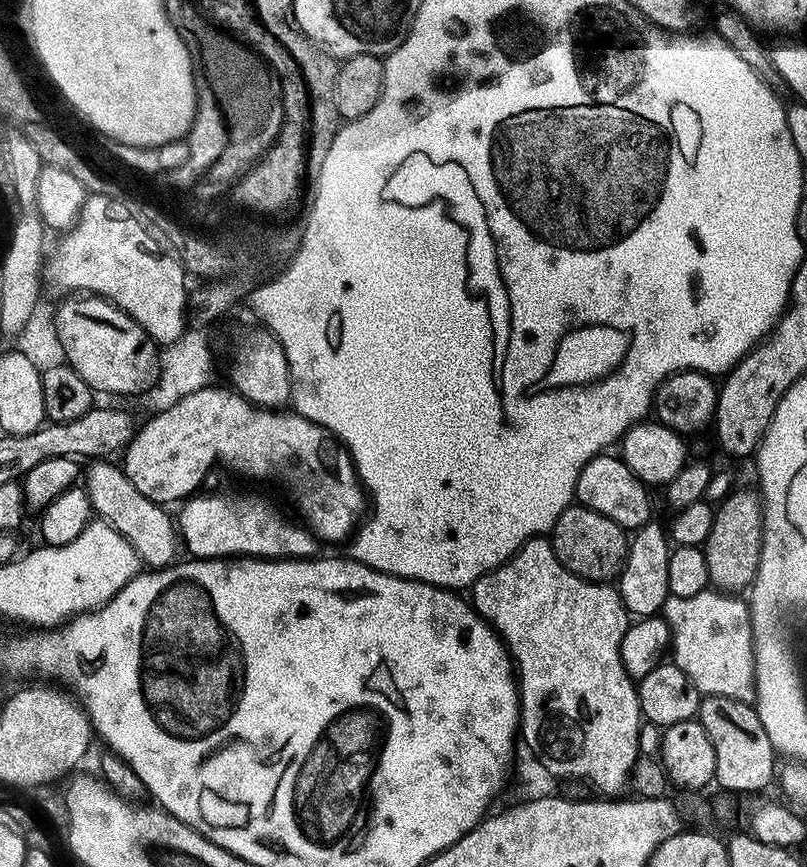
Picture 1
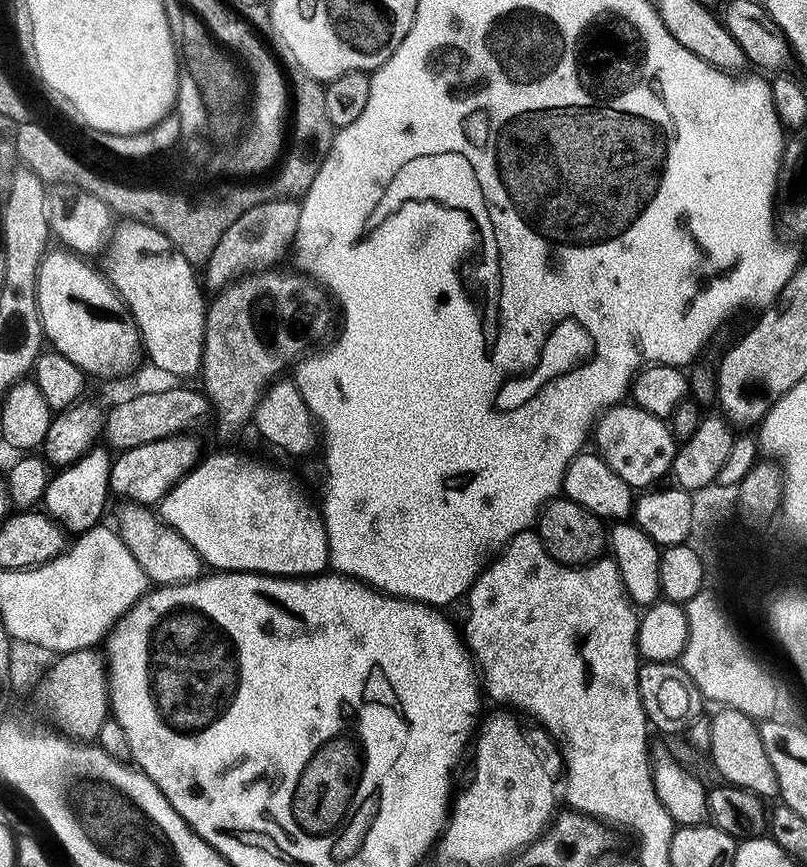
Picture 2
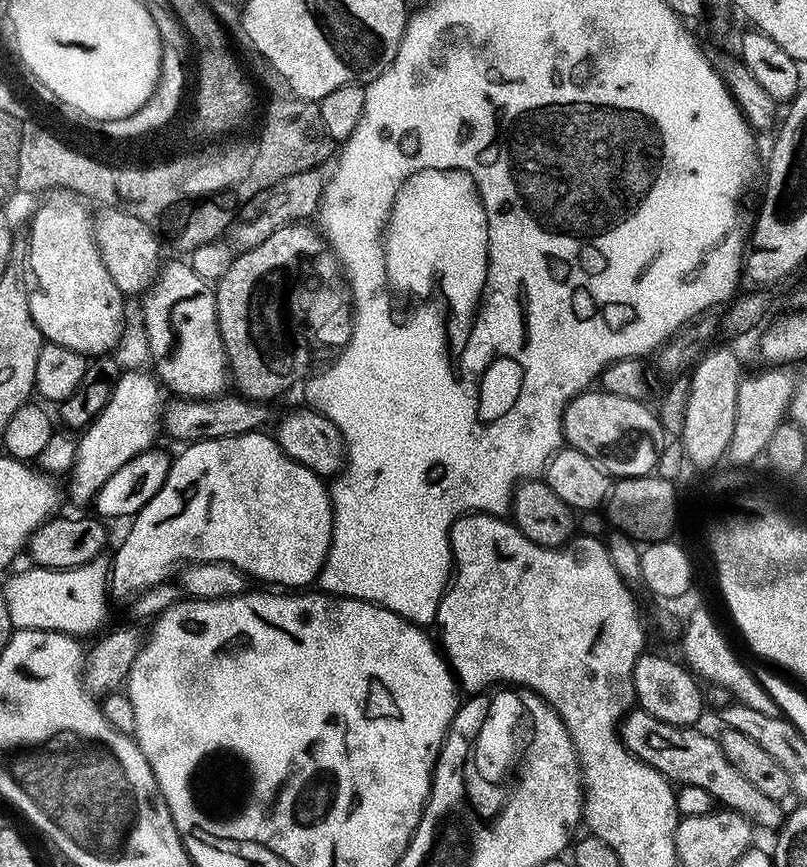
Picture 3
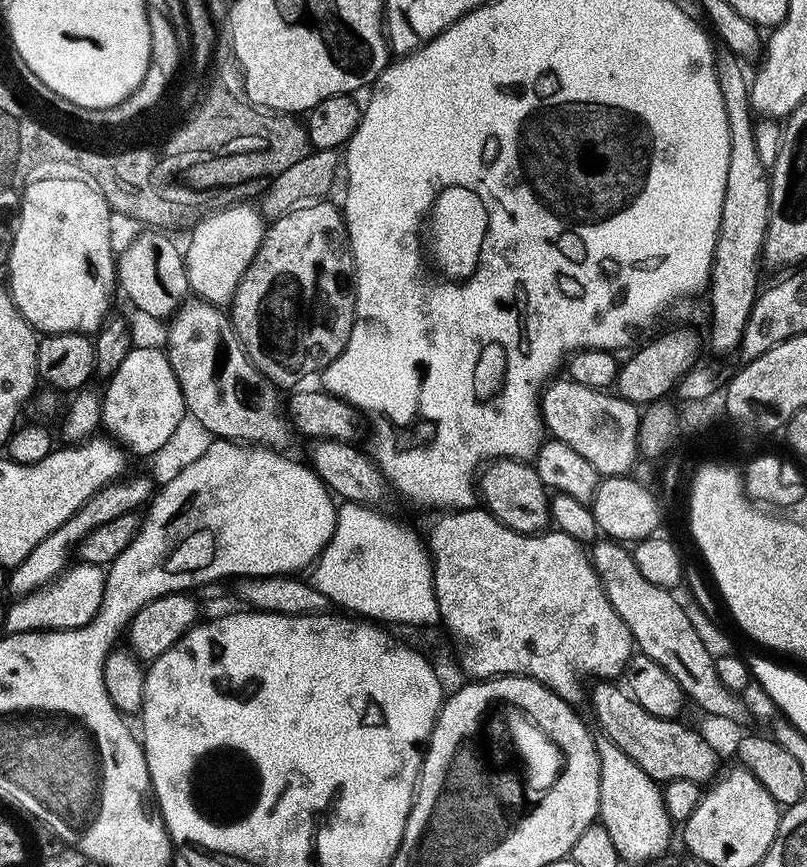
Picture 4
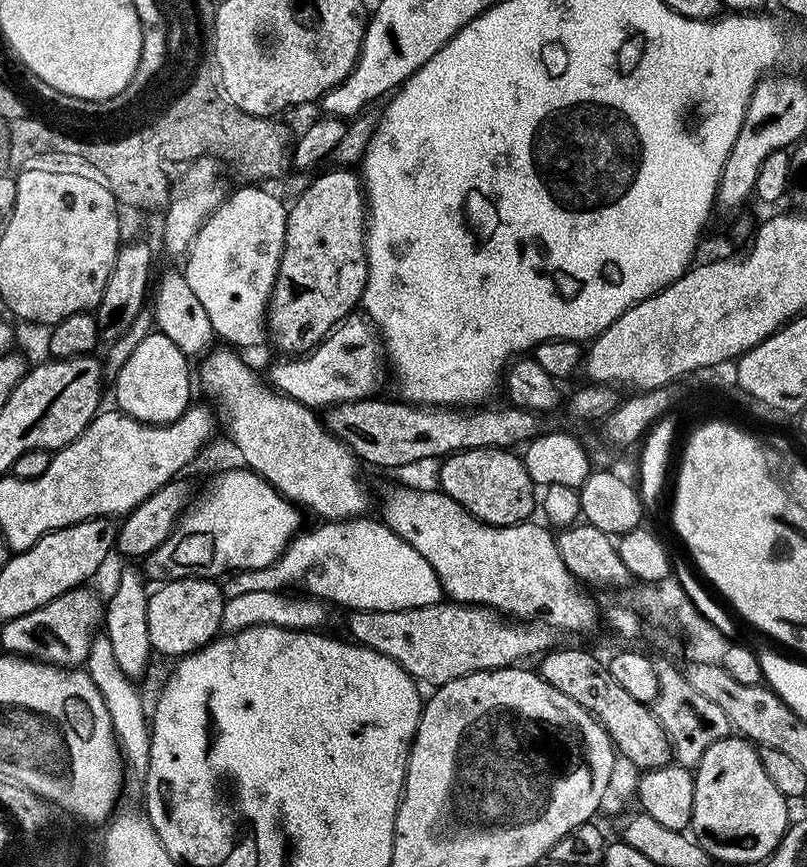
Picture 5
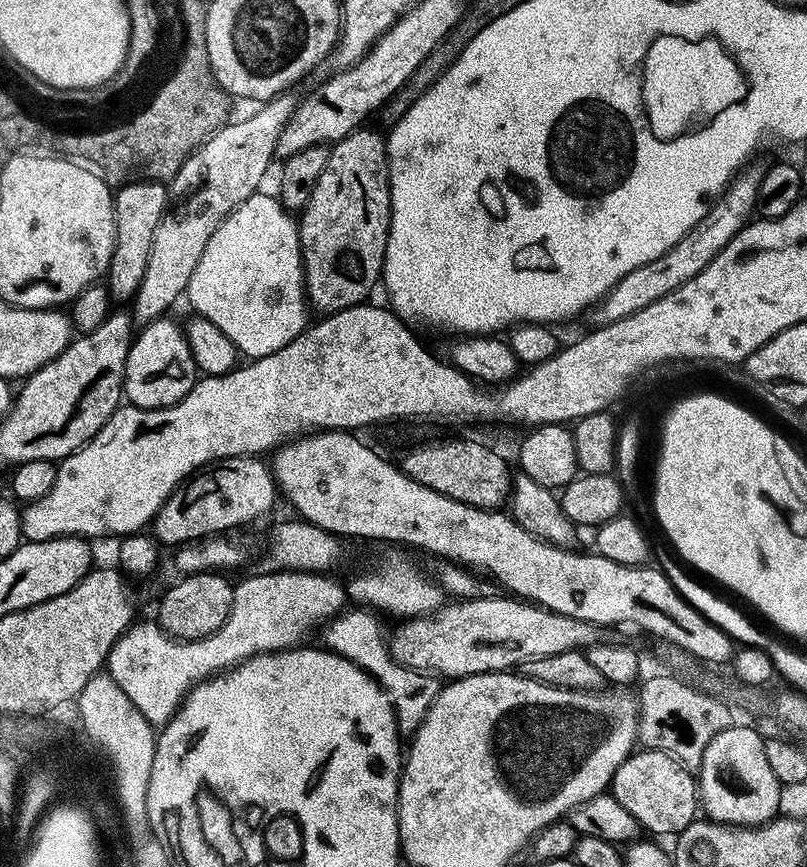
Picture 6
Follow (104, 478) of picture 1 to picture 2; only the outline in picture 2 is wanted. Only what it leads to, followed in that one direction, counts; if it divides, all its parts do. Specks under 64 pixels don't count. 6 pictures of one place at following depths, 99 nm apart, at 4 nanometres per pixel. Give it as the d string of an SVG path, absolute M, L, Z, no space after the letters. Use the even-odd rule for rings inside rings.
M128 504L124 508L120 514L120 536L151 583L158 586L185 584L203 575L204 563L200 555L180 534L160 520L153 509L140 504Z

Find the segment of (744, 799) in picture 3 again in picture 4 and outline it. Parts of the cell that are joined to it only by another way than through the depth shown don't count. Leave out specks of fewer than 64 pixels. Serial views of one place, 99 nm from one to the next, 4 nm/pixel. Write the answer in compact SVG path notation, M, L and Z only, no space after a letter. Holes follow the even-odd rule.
M596 682L593 685L593 688L592 685L590 688L590 700L592 696L592 712L596 715L601 730L604 731L601 733L607 740L614 742L614 746L618 746L618 750L622 750L622 754L634 758L634 762L638 762L638 766L642 766L642 770L646 770L649 778L657 782L689 780L704 786L717 775L722 758L710 748L709 743L702 739L695 727L687 728L686 725L679 724L681 722L679 719L658 718L654 714L650 714L650 710L642 710L642 706L638 706L638 702L633 700L621 685L619 688L616 682Z

